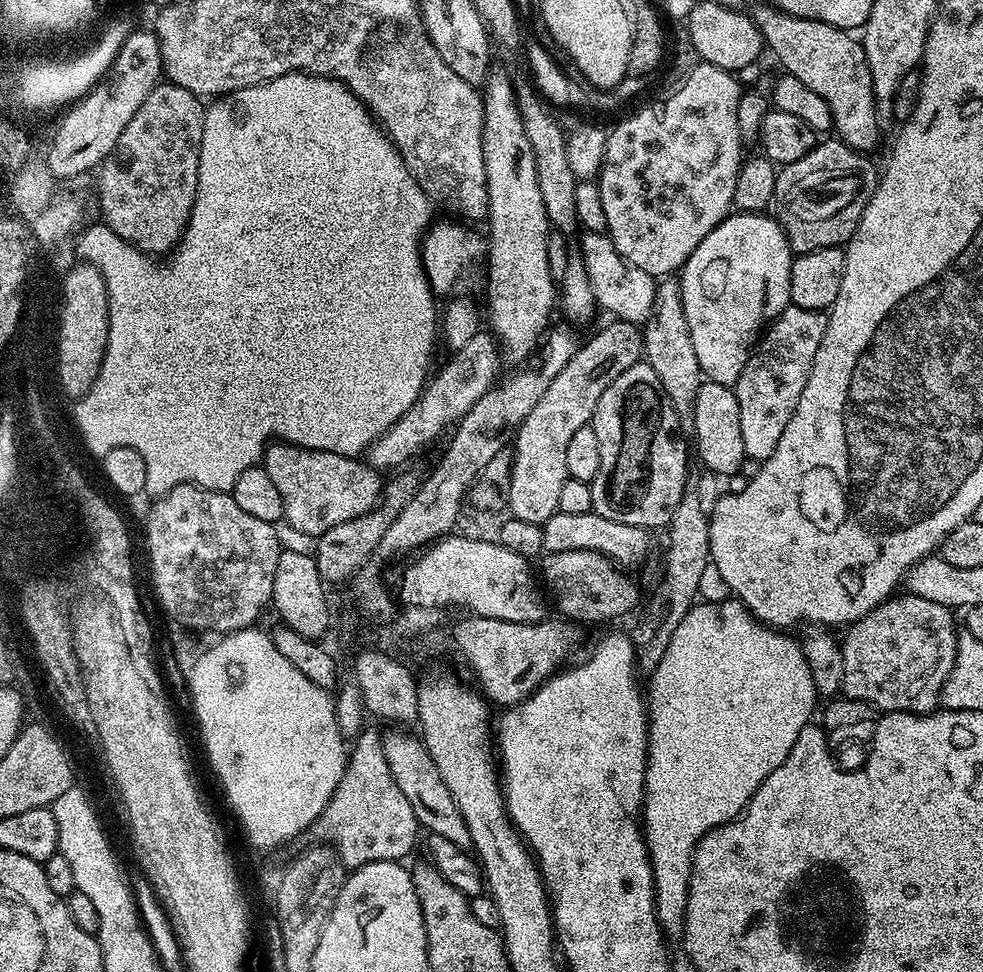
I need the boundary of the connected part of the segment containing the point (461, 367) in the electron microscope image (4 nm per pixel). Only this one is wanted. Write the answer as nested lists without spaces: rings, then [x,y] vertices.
[[[480,330],[474,334],[470,342],[454,352],[452,358],[453,360],[437,376],[435,373],[427,381],[414,406],[410,406],[410,410],[406,410],[406,414],[402,414],[402,418],[394,426],[390,426],[390,430],[386,430],[368,449],[366,463],[369,467],[377,470],[403,469],[407,465],[404,463],[431,440],[436,439],[447,424],[452,426],[460,421],[474,406],[474,402],[478,402],[482,394],[491,390],[501,375],[502,349],[491,331]]]

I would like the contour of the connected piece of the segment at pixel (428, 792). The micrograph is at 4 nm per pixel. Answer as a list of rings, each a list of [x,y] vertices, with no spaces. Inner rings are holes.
[[[408,730],[388,731],[392,732],[385,731],[382,736],[386,763],[390,765],[390,774],[394,774],[394,782],[398,782],[402,795],[410,802],[421,829],[433,836],[446,838],[446,842],[454,842],[454,846],[471,849],[472,839],[466,818],[462,818],[454,802],[454,794],[446,790],[446,782],[442,782],[442,774],[438,774],[438,766],[434,766],[434,758],[430,758],[423,739],[419,735],[411,736]]]

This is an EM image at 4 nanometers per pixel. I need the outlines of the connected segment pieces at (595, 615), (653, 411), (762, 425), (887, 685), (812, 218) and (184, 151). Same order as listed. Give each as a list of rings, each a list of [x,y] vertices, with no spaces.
[[[564,550],[545,555],[543,560],[543,587],[555,611],[557,608],[561,612],[557,613],[569,621],[616,620],[619,616],[630,615],[640,600],[640,588],[628,577],[631,575],[613,564],[607,556],[590,550]]]
[[[641,362],[630,366],[630,370],[626,370],[618,378],[614,378],[614,382],[610,382],[610,386],[606,386],[606,390],[602,394],[602,398],[598,398],[598,406],[594,410],[591,421],[594,435],[598,438],[600,460],[601,464],[598,465],[598,474],[592,480],[592,511],[602,514],[602,518],[610,518],[614,522],[622,522],[630,526],[638,526],[639,528],[646,528],[649,530],[667,529],[674,518],[674,512],[678,510],[678,504],[682,502],[682,494],[688,485],[688,469],[690,461],[688,461],[688,452],[690,456],[690,448],[686,445],[685,437],[680,434],[680,419],[676,417],[674,406],[670,406],[670,398],[664,396],[662,390],[662,382],[658,378],[658,374],[654,374],[654,370],[647,362]]]
[[[789,303],[767,325],[734,385],[745,456],[765,460],[774,454],[774,446],[778,446],[778,438],[782,438],[782,430],[786,430],[786,422],[790,422],[802,390],[806,390],[806,378],[810,378],[810,366],[814,366],[814,354],[822,346],[827,325],[824,312],[806,310],[794,303]]]
[[[893,594],[881,602],[872,613],[847,629],[842,636],[840,653],[842,654],[843,695],[861,705],[869,704],[877,708],[877,713],[915,712],[927,714],[937,711],[940,703],[940,691],[954,666],[956,657],[956,637],[958,620],[953,609],[938,606],[927,598],[918,598],[911,594]]]
[[[824,142],[817,143],[816,147],[810,150],[810,154],[806,154],[806,158],[802,158],[793,164],[783,165],[783,167],[777,171],[774,208],[777,208],[777,210],[780,211],[780,213],[778,213],[778,219],[781,226],[784,228],[784,233],[788,239],[788,244],[792,247],[793,253],[799,254],[801,252],[813,252],[814,250],[822,250],[823,248],[838,248],[847,245],[848,239],[850,239],[850,237],[856,232],[858,222],[862,218],[862,214],[866,210],[866,206],[870,202],[870,198],[876,192],[876,185],[878,183],[878,168],[876,172],[875,166],[868,161],[871,159],[869,159],[867,155],[852,151],[851,148],[845,148],[843,146],[835,147],[836,148],[831,148],[830,145],[824,144]]]
[[[171,82],[157,84],[146,102],[138,106],[138,114],[130,118],[126,130],[122,130],[122,138],[118,138],[114,150],[110,150],[98,169],[103,223],[108,225],[111,232],[118,234],[118,238],[132,244],[139,252],[160,258],[179,245],[198,190],[198,154],[202,146],[205,111],[201,97],[190,90]]]

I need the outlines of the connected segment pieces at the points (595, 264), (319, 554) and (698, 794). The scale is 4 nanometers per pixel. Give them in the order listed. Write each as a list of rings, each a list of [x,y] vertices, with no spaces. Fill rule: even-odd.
[[[585,231],[583,236],[584,241],[581,242],[578,252],[584,259],[586,274],[589,275],[597,305],[601,309],[605,308],[609,317],[637,326],[643,325],[652,315],[657,281],[650,274],[646,274],[646,270],[638,270],[638,266],[626,262],[626,258],[618,254],[611,238],[604,232]]]
[[[400,470],[395,473],[396,476],[392,481],[385,483],[382,488],[382,499],[376,507],[371,508],[366,514],[358,518],[352,518],[350,522],[342,522],[338,526],[330,526],[330,530],[326,530],[315,541],[316,552],[314,551],[314,559],[318,566],[318,574],[325,582],[325,585],[340,584],[343,580],[351,581],[353,577],[369,567],[368,560],[373,555],[377,555],[380,543],[382,542],[382,534],[386,534],[386,530],[390,530],[390,522],[394,522],[394,518],[398,518],[398,514],[402,514],[402,510],[406,510],[406,506],[414,498],[414,494],[418,494],[422,483],[421,477],[415,476],[409,470]]]
[[[727,598],[721,604],[700,604],[697,603],[686,614],[686,618],[682,618],[682,622],[678,622],[678,630],[674,630],[674,638],[670,638],[670,646],[666,646],[666,654],[662,654],[662,662],[658,662],[656,669],[650,673],[650,680],[652,685],[647,685],[646,688],[646,703],[648,706],[648,769],[646,770],[646,778],[644,779],[644,806],[642,809],[642,831],[644,833],[644,840],[648,843],[648,856],[652,860],[652,873],[654,874],[654,882],[656,883],[656,920],[659,922],[661,928],[664,930],[665,937],[672,938],[672,936],[679,937],[684,931],[684,915],[686,914],[686,906],[688,905],[688,883],[692,877],[692,857],[695,853],[696,847],[699,846],[700,840],[707,832],[712,831],[713,828],[721,828],[723,824],[729,824],[736,819],[744,808],[750,802],[750,798],[758,790],[758,786],[762,786],[762,782],[766,778],[770,778],[770,774],[774,774],[774,770],[778,770],[778,766],[782,766],[782,762],[786,762],[786,758],[790,754],[790,750],[794,750],[794,742],[798,742],[798,734],[802,729],[808,725],[813,719],[812,711],[816,708],[816,700],[818,701],[818,693],[814,686],[814,678],[810,674],[810,666],[804,657],[804,649],[799,643],[796,644],[791,640],[791,635],[785,634],[783,631],[769,628],[767,624],[763,624],[760,620],[753,616],[751,610],[741,600],[735,598]]]

